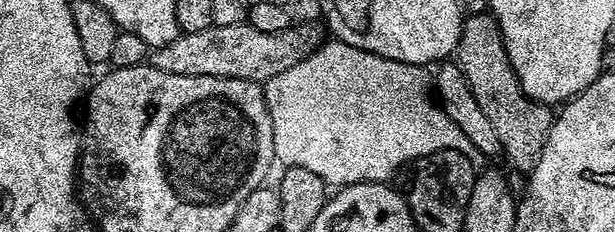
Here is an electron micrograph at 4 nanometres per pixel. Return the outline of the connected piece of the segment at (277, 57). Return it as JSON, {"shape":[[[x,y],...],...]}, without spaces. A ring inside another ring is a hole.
{"shape":[[[248,21],[226,26],[213,25],[211,28],[203,28],[203,32],[178,33],[177,38],[171,40],[171,44],[156,47],[150,53],[147,62],[148,65],[159,68],[159,72],[171,72],[175,76],[215,76],[264,84],[267,80],[271,80],[271,76],[279,76],[279,72],[287,72],[287,68],[302,65],[323,45],[326,38],[326,27],[321,24],[318,26],[291,24],[283,32],[259,32],[259,28],[250,26]]]}

